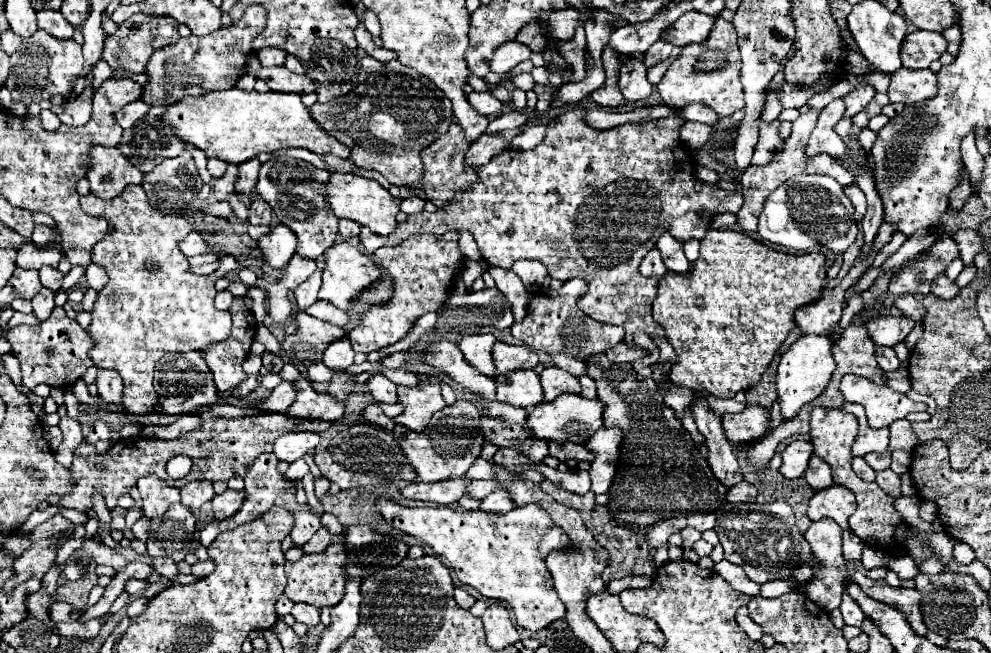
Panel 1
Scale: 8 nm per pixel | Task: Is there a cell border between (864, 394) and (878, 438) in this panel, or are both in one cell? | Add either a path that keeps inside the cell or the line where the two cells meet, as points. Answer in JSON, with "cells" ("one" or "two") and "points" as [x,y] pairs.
{"cells":"two","points":[[846,402],[860,404],[865,409],[865,414],[868,423],[874,429],[889,428]]}

